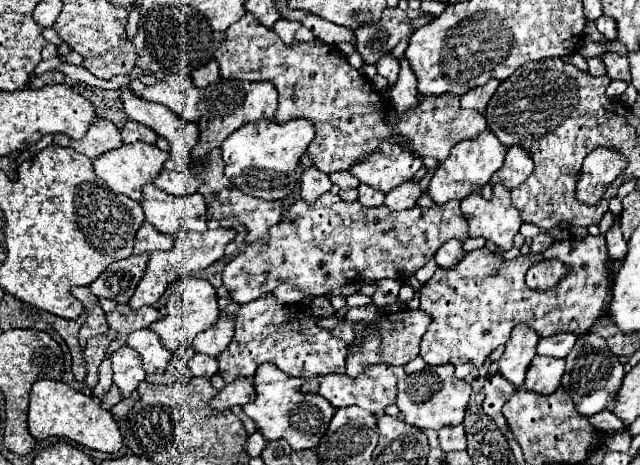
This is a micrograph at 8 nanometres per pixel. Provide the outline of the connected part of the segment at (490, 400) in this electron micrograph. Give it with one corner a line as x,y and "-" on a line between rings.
493,374
493,376
487,376
487,382
485,382
485,400
483,400
483,410
497,422
499,430
505,434
509,430
507,426
507,420
501,412
503,404
513,396
517,388
513,384
509,384
501,374

